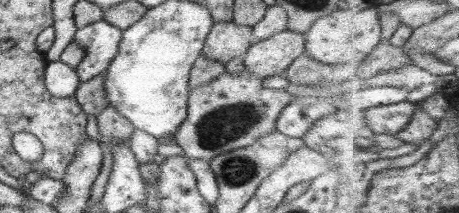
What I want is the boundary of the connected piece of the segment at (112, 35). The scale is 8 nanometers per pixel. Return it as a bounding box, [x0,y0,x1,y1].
[74,19,122,82]

